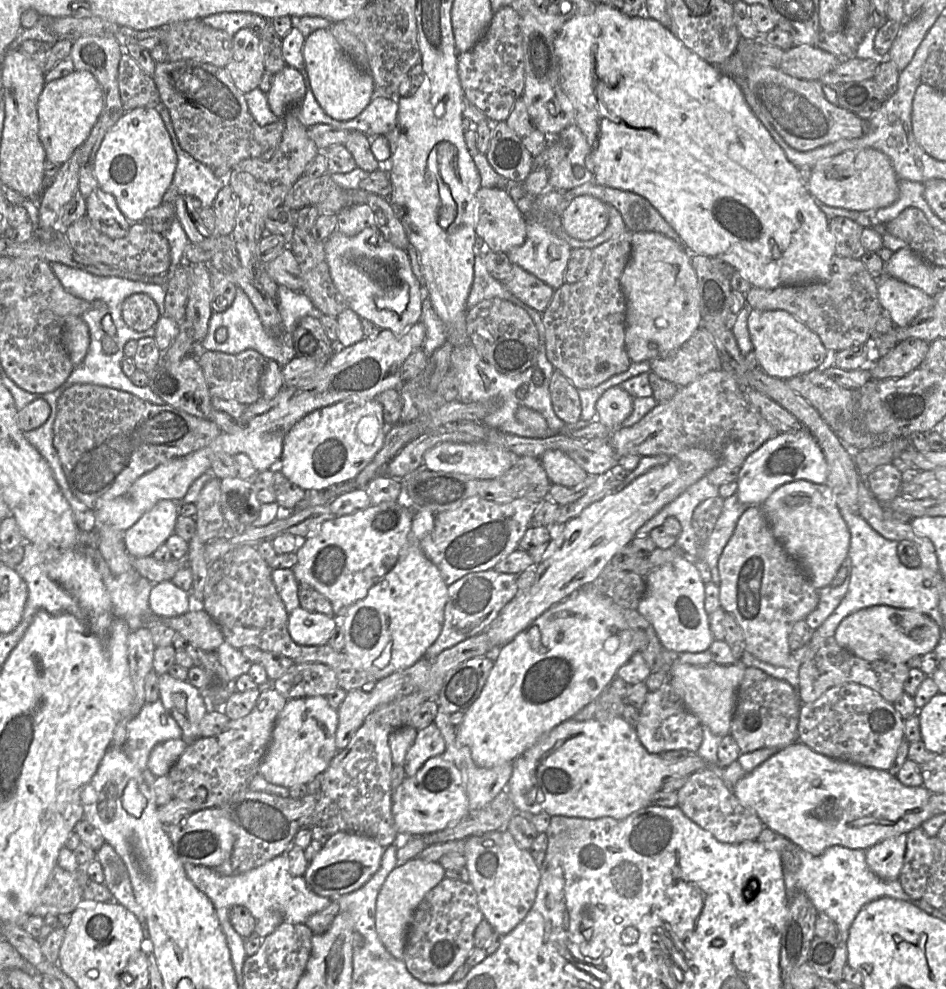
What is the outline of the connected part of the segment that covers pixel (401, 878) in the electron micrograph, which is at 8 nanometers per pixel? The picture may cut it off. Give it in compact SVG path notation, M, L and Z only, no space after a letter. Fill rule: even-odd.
M415 857L397 865L387 876L376 901L376 932L386 950L396 959L403 960L406 935L412 916L426 894L445 877L445 869L439 862L426 862Z

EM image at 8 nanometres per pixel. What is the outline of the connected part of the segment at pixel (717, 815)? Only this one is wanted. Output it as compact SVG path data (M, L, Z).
M706 769L697 771L677 791L677 807L698 826L710 832L718 841L739 844L754 841L766 827L755 811L743 804L720 777L720 771Z

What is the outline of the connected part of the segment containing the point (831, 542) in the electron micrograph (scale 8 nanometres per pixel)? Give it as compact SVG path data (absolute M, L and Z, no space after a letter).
M795 480L776 488L761 504L771 531L816 589L829 586L848 556L850 531L826 484Z

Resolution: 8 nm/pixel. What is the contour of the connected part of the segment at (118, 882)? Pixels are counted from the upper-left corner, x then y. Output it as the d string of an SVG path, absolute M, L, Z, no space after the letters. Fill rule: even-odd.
M105 843L96 851L96 860L101 864L104 873L104 884L113 896L113 901L132 912L140 921L144 938L148 938L146 919L141 906L136 902L125 864L115 850Z

